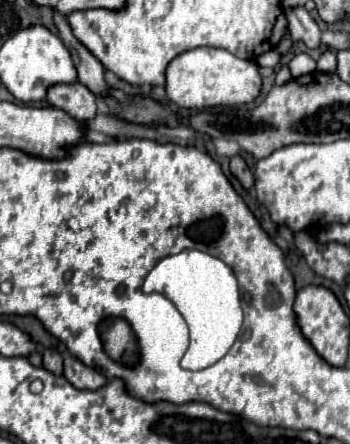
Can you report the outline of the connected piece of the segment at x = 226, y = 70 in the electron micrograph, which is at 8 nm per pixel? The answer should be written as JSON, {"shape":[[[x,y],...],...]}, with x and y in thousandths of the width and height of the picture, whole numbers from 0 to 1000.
{"shape":[[[569,106],[500,128],[477,155],[477,218],[529,245],[580,241],[660,241],[723,232],[746,209],[746,164],[729,137],[683,133],[649,110]]]}

